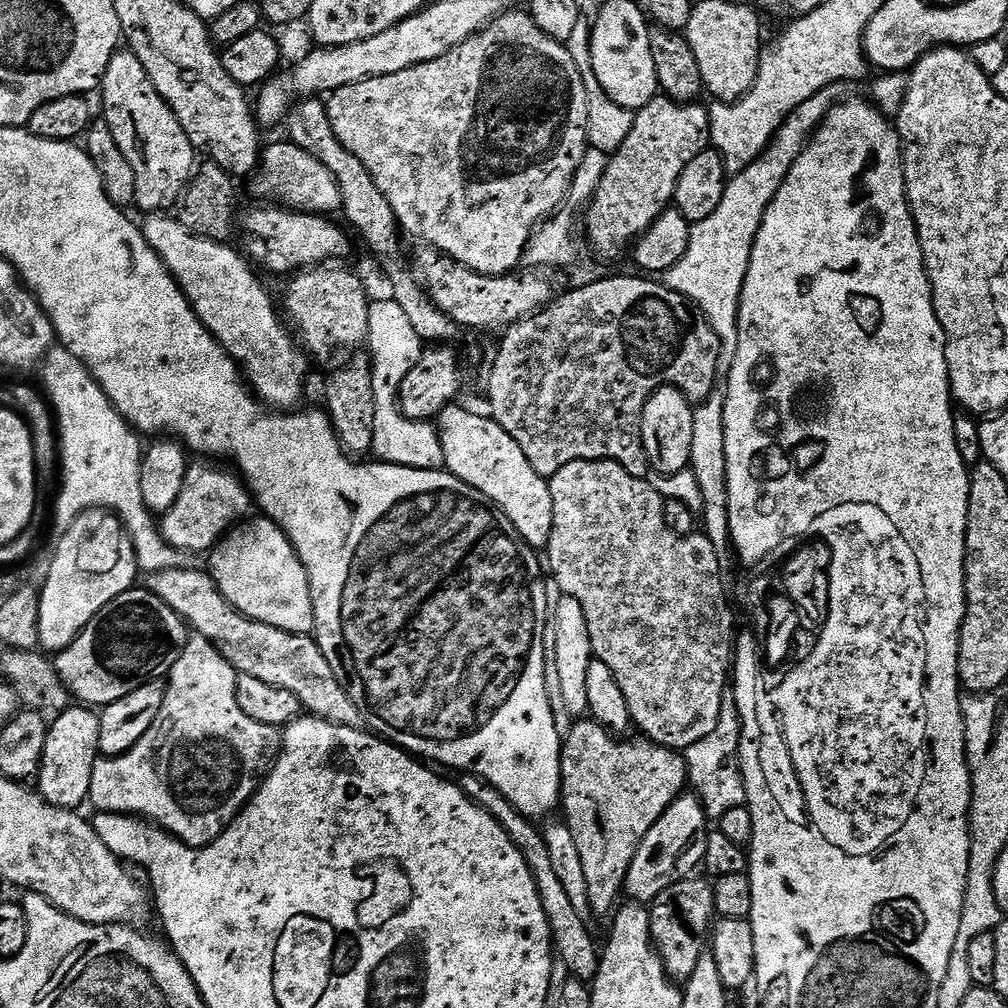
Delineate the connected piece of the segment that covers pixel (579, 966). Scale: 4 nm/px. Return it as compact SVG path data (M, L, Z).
M464 774L459 777L458 783L464 791L464 795L473 804L480 805L484 811L489 812L503 826L517 850L524 855L524 861L527 862L536 883L538 898L542 902L542 910L546 914L548 925L552 931L553 957L568 956L567 975L578 980L591 982L598 974L598 966L600 965L598 944L596 948L595 942L592 941L592 932L588 929L587 924L589 921L582 914L578 914L578 910L574 910L570 897L566 895L566 890L562 890L562 882L558 882L558 874L554 874L554 866L550 863L550 854L546 850L541 829L539 827L536 829L532 825L535 823L529 817L517 812L515 806L497 788L489 786L485 780Z

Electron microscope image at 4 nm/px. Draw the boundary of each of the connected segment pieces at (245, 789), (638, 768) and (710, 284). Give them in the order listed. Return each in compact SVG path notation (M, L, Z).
M193 635L191 639L192 641L188 645L185 643L179 649L176 661L168 669L164 701L156 715L156 723L146 730L146 734L142 734L133 743L132 749L126 754L97 759L95 766L92 768L88 800L90 804L93 804L93 809L100 812L123 813L132 818L143 818L145 821L151 822L155 827L164 829L168 835L176 837L177 840L180 840L181 843L188 845L190 848L204 848L210 842L217 840L231 826L232 819L248 805L248 801L252 799L252 795L259 788L260 781L268 775L268 769L272 767L279 753L282 740L278 735L277 729L266 726L262 722L254 722L254 718L246 718L246 714L242 714L242 706L238 706L238 698L236 697L236 678L238 673L233 668L232 663L225 660L221 652L206 638Z
M580 718L573 724L576 725L569 732L563 733L560 745L563 819L570 834L574 834L578 855L582 857L582 871L586 873L586 898L591 915L604 916L617 907L616 899L624 892L624 879L628 876L630 862L634 862L634 854L638 854L638 846L642 846L642 838L650 834L650 826L654 826L654 822L666 814L668 807L689 787L689 782L684 757L679 751L653 744L647 738L617 738L603 724L591 718Z
M732 178L724 185L718 208L708 218L692 224L690 246L686 254L662 274L662 282L670 290L682 294L695 304L713 326L739 325L742 286L754 250L754 238L762 226L762 218L778 194L778 182L750 182L747 178Z

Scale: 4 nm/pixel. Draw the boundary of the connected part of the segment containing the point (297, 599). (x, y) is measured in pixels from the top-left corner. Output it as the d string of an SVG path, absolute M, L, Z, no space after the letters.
M267 518L259 519L235 525L211 549L212 580L243 616L280 628L283 632L311 633L316 619L304 563L275 522Z

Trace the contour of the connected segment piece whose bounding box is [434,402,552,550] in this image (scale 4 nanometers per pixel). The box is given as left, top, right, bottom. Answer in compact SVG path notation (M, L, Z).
M456 402L449 404L434 420L442 444L444 468L480 493L489 505L495 506L499 515L529 549L547 549L552 529L552 499L548 480L539 476L534 466L530 466L526 454L522 454L522 446L518 446L518 442L502 430L499 422L487 415L475 416L458 405Z

